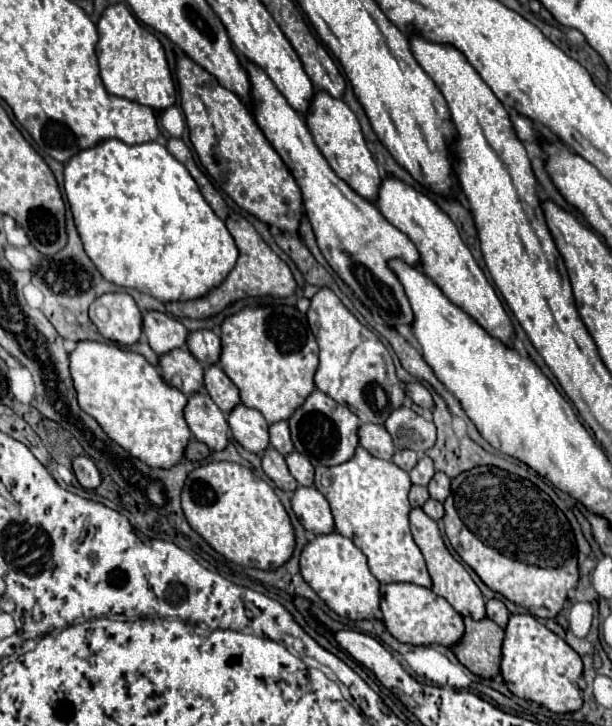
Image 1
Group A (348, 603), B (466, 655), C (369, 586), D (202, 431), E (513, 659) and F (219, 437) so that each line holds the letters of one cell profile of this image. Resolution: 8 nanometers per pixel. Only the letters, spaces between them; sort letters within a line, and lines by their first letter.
A C
B
D F
E

